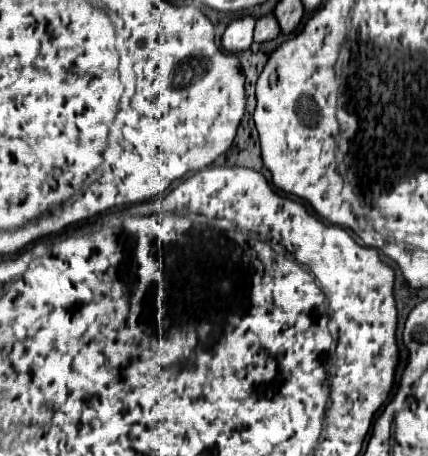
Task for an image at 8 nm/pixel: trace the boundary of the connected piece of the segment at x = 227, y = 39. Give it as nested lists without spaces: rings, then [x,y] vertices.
[[[252,16],[230,22],[230,26],[226,28],[226,32],[222,36],[222,46],[230,54],[238,54],[238,52],[248,50],[252,44],[252,30],[254,30],[254,18]]]

